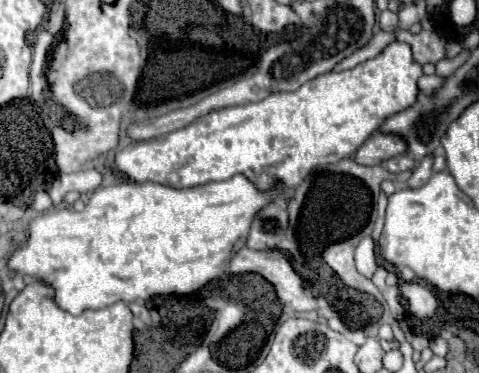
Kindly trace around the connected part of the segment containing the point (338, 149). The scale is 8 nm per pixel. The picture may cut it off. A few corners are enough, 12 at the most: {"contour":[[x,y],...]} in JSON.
{"contour":[[392,41],[296,91],[136,141],[136,183],[300,185],[416,101]]}

